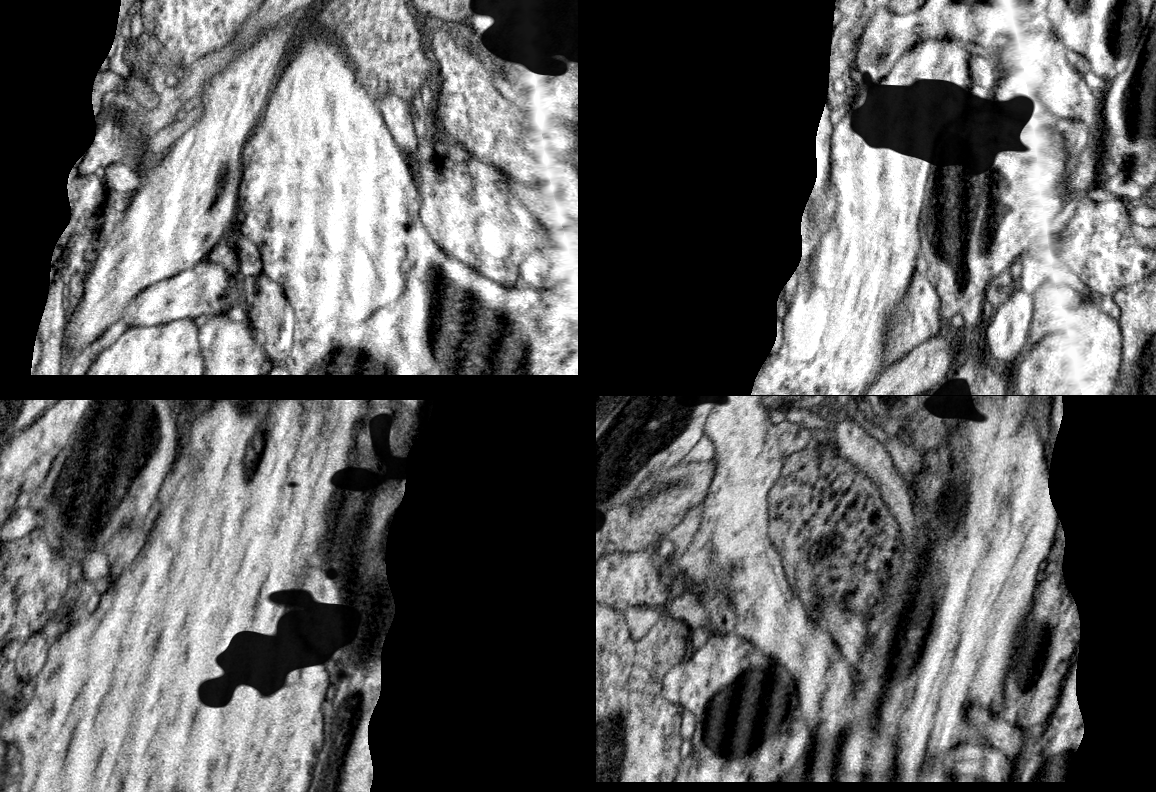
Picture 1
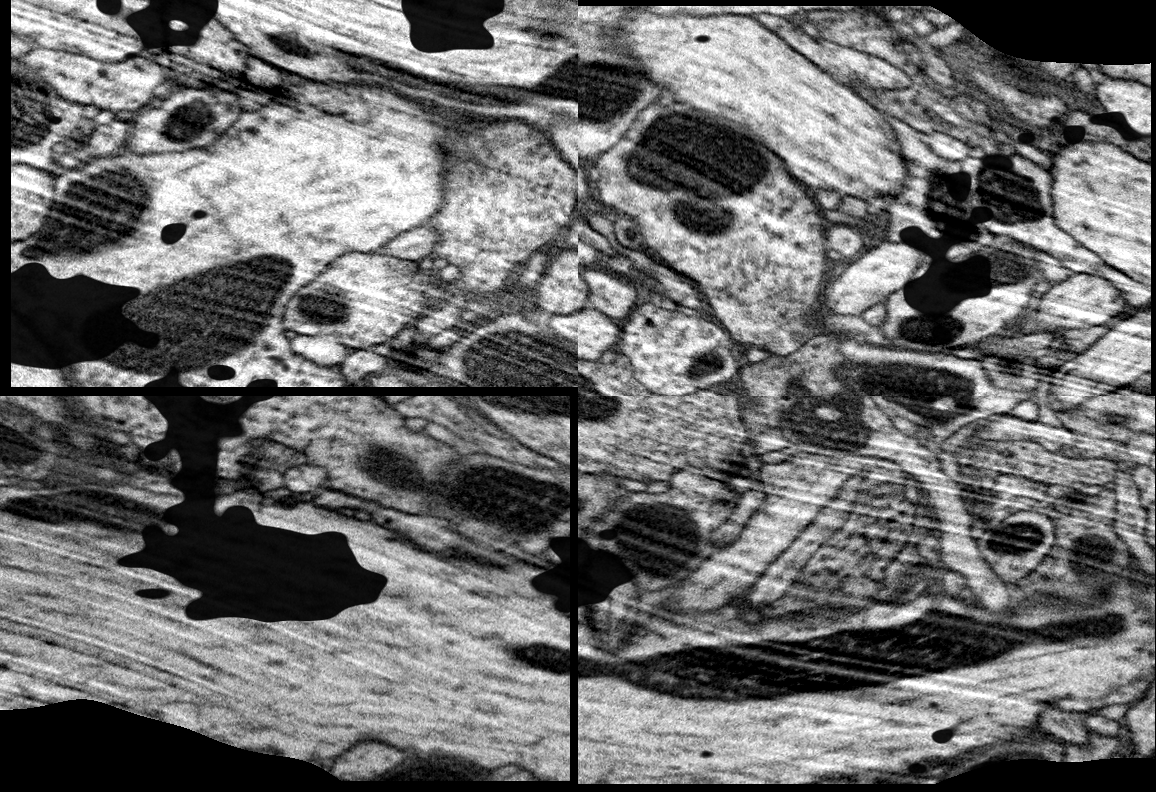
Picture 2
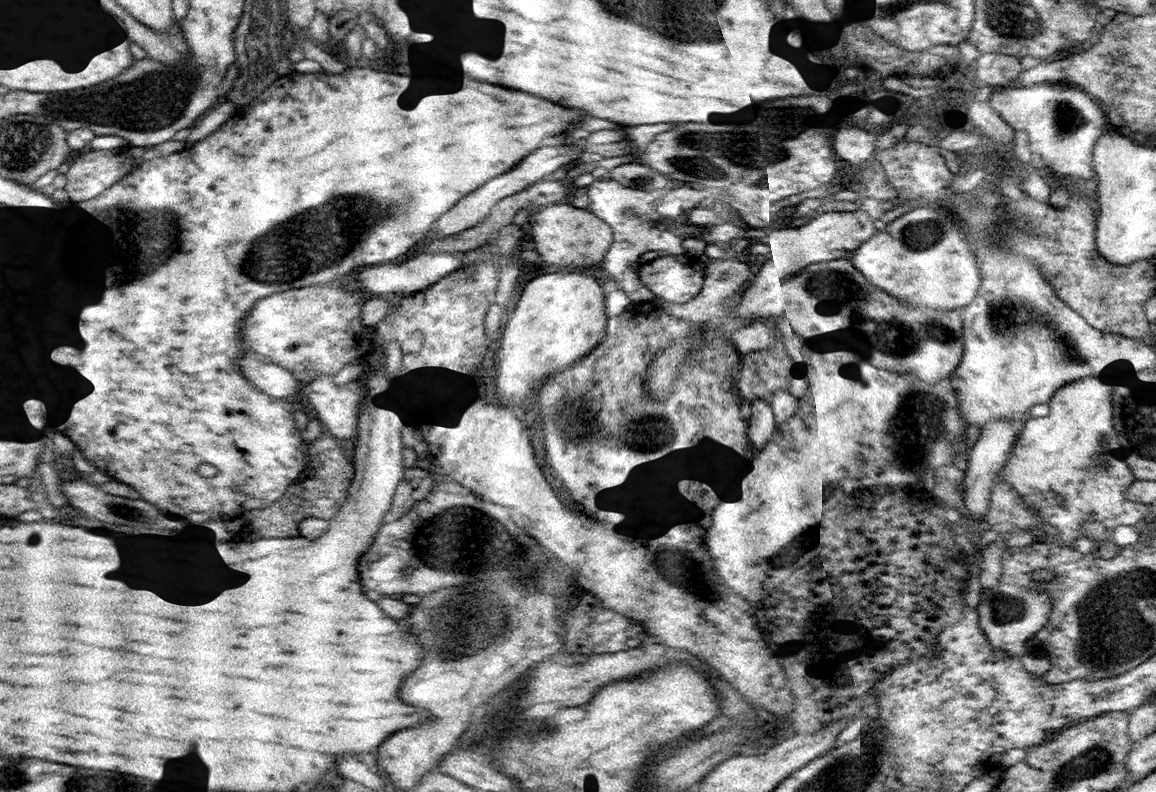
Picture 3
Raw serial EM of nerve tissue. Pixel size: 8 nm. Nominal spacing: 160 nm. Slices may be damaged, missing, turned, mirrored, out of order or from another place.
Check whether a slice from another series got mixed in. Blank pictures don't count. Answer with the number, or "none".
none

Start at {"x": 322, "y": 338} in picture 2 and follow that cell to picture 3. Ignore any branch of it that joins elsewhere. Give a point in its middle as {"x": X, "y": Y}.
{"x": 274, "y": 380}

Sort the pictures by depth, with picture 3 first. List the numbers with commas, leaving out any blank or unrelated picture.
3, 1, 2

